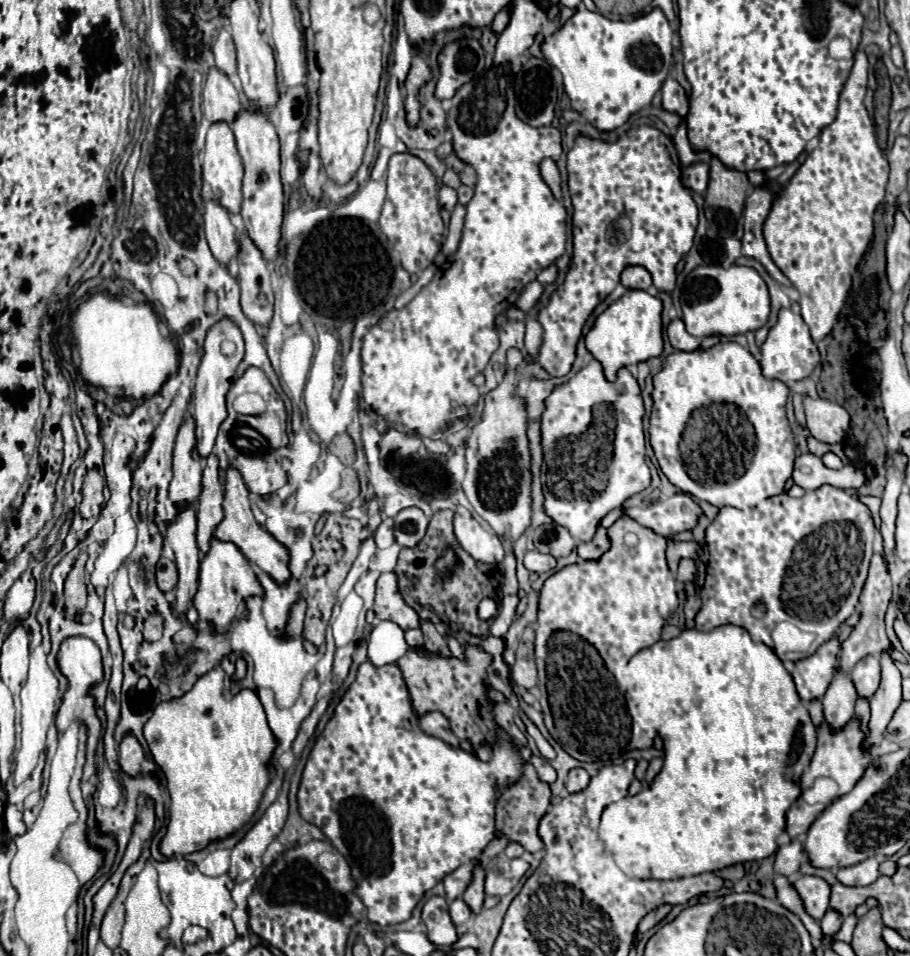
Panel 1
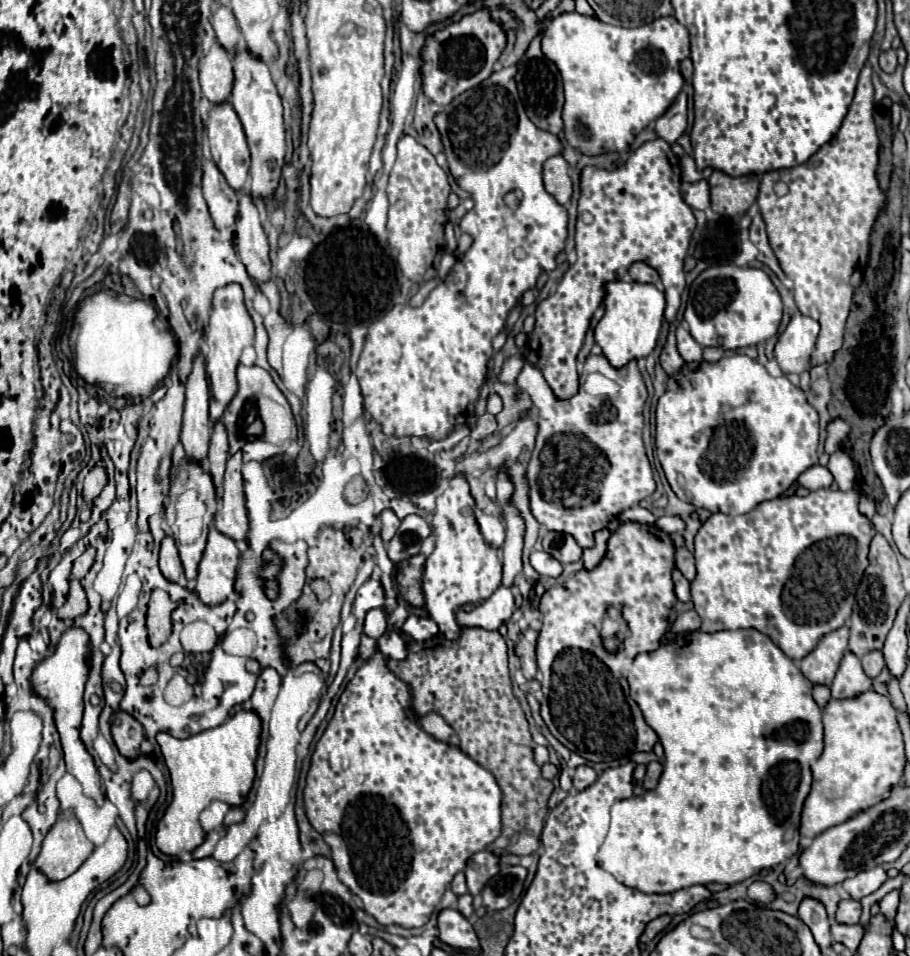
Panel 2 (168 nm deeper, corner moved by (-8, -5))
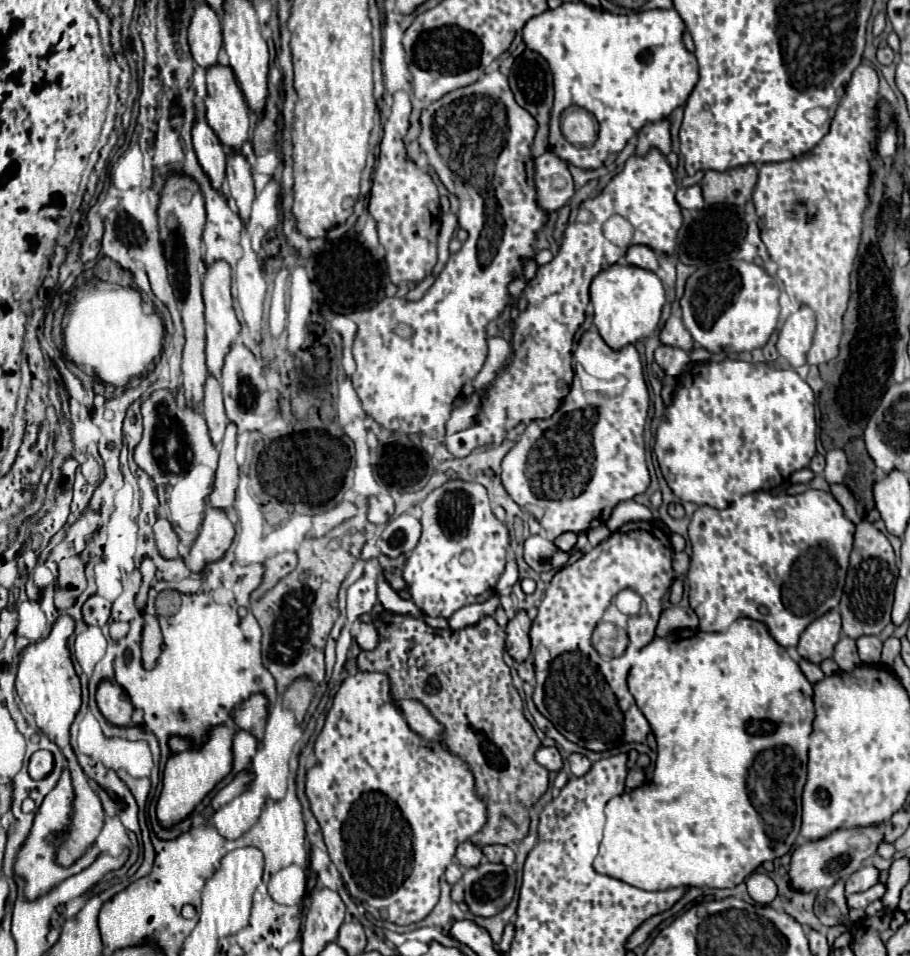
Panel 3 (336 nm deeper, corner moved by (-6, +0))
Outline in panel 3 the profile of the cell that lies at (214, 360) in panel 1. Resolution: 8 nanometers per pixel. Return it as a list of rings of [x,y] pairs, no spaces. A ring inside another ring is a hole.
[[[216,261],[214,265],[206,267],[204,281],[202,281],[202,295],[206,305],[206,365],[208,371],[220,379],[220,369],[230,345],[240,335],[240,323],[236,319],[232,307],[232,293],[230,293],[230,265],[226,261]]]

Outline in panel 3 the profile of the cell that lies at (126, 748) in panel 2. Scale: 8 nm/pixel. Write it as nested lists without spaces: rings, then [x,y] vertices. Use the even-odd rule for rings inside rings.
[[[102,679],[98,683],[96,703],[98,703],[98,709],[102,711],[102,715],[110,723],[114,723],[114,725],[130,725],[134,705],[132,705],[128,693],[118,683]]]

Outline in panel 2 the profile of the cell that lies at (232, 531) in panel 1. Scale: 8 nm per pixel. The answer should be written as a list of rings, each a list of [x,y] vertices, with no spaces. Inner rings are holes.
[[[242,454],[228,458],[226,476],[224,476],[224,496],[222,506],[216,512],[216,528],[222,534],[228,534],[232,540],[248,540],[248,514],[244,504],[244,480],[242,480]]]

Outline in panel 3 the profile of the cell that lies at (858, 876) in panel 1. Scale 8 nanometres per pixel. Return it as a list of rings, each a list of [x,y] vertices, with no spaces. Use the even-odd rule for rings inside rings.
[[[868,865],[868,867],[862,867],[858,871],[854,871],[848,881],[846,881],[846,893],[860,893],[860,891],[866,891],[870,889],[872,885],[878,883],[878,869]]]

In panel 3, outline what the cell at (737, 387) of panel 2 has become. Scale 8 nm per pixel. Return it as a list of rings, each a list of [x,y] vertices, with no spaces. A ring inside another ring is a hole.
[[[724,359],[720,363],[702,363],[702,365],[692,363],[688,367],[688,371],[684,375],[680,375],[680,389],[674,393],[674,399],[666,409],[666,419],[656,429],[654,453],[658,457],[658,465],[662,467],[662,473],[666,477],[668,487],[682,501],[692,501],[696,505],[710,505],[710,507],[716,507],[716,509],[724,509],[740,495],[754,493],[754,491],[760,491],[760,489],[768,491],[768,489],[774,489],[778,485],[782,485],[784,481],[788,481],[788,477],[794,471],[808,467],[810,459],[816,453],[814,403],[816,403],[816,399],[814,399],[812,389],[808,387],[808,383],[804,379],[800,379],[800,375],[794,369],[772,369],[766,363],[744,363],[744,361],[730,361],[730,359]]]

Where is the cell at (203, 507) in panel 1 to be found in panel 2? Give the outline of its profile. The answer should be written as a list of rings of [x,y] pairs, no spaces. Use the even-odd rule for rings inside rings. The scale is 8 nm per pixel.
[[[218,422],[212,428],[212,440],[210,440],[210,452],[208,452],[208,472],[212,474],[214,486],[216,486],[216,494],[220,498],[222,492],[222,480],[224,480],[224,468],[226,468],[226,460],[228,460],[228,440],[226,440],[226,430],[224,424]]]

